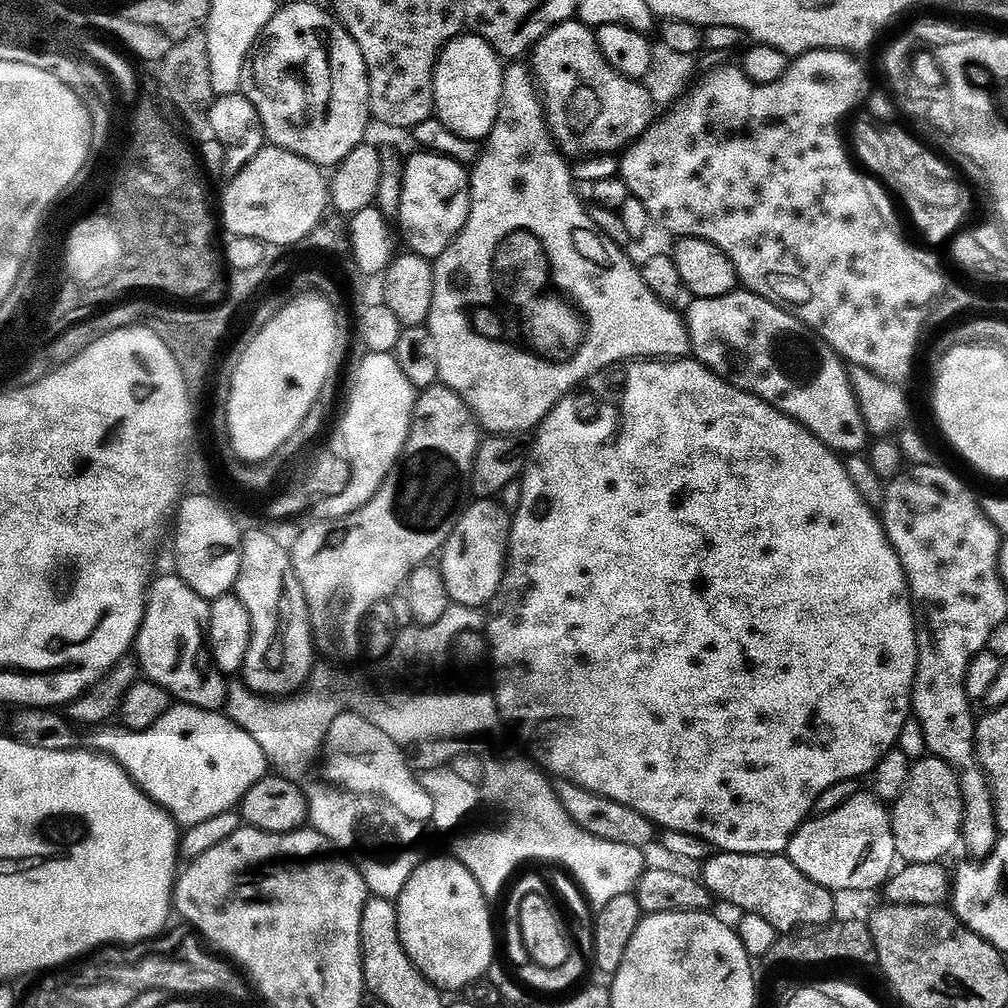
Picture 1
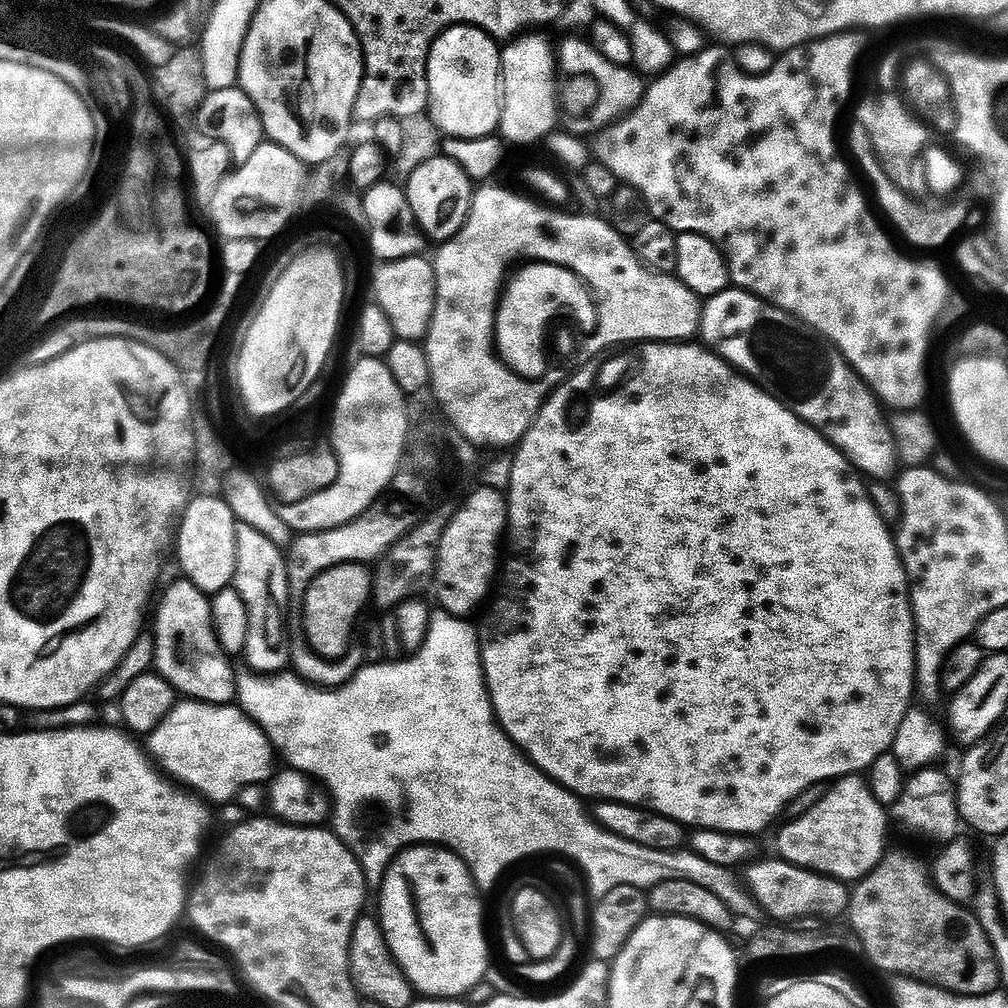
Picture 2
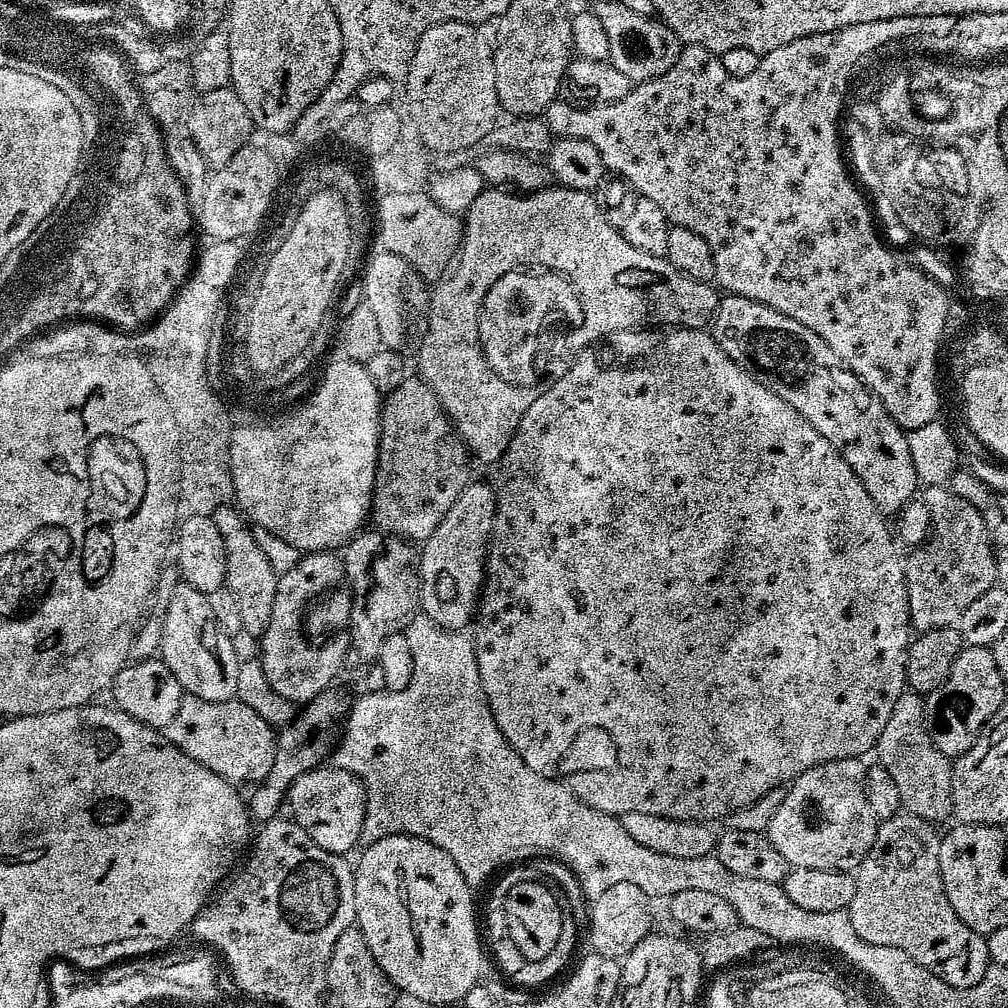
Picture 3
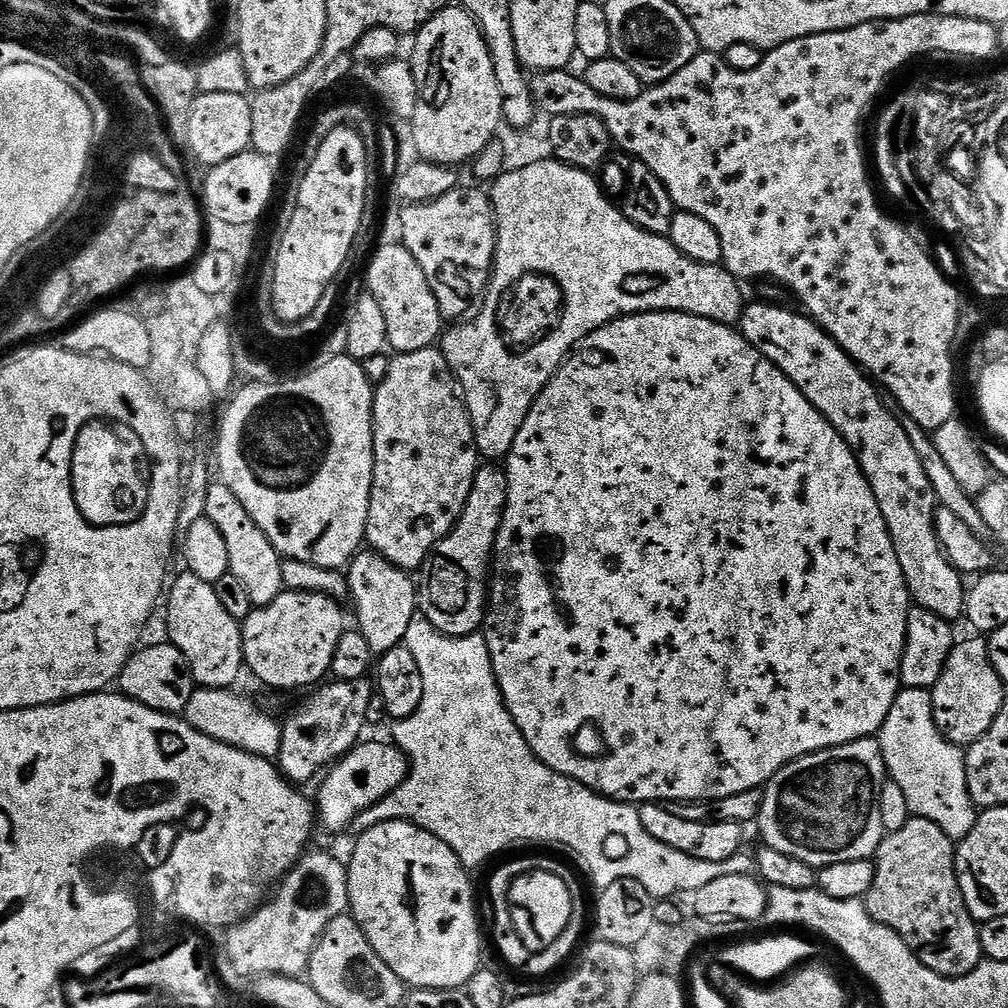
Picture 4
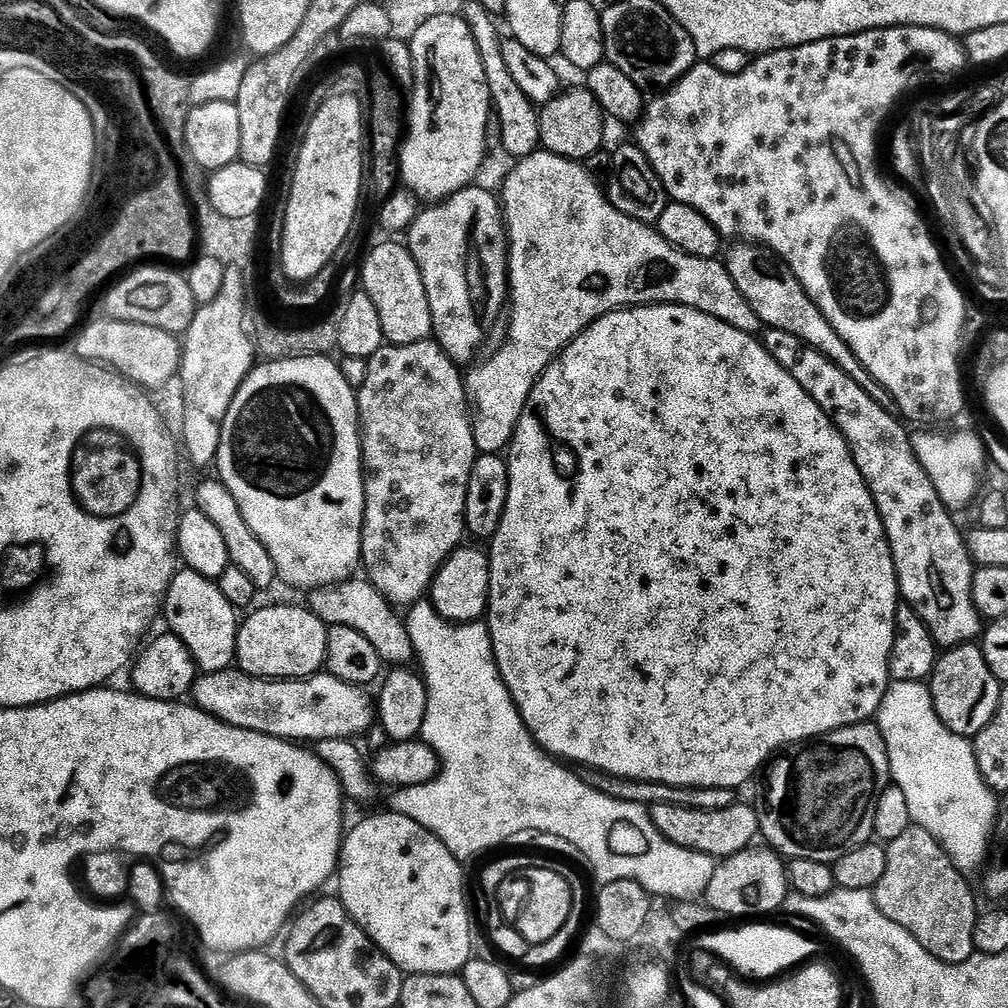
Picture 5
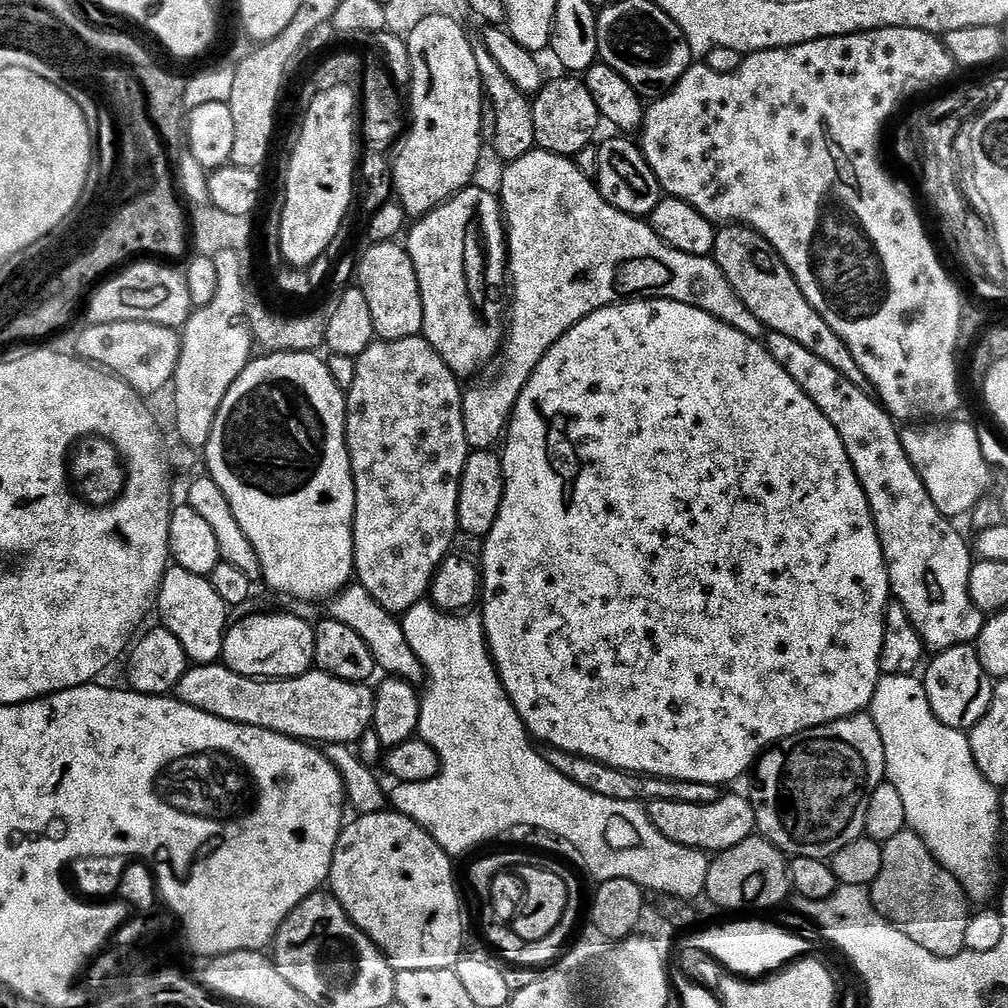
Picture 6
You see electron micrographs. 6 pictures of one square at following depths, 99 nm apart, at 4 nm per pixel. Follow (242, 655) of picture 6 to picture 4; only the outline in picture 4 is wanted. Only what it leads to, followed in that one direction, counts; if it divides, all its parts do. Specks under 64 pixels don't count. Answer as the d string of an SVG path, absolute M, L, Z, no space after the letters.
M286 590L272 604L253 611L242 624L247 671L252 671L266 687L277 688L280 692L296 692L299 688L315 689L324 680L323 676L327 677L331 673L332 663L336 661L336 651L340 649L340 640L346 631L340 604L337 597L326 596L323 592Z

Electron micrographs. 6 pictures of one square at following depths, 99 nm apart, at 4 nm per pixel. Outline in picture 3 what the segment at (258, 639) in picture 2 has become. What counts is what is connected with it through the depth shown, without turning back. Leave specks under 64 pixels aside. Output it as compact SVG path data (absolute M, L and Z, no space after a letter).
M223 506L217 509L214 519L218 532L222 534L222 542L226 546L226 574L228 575L226 587L232 591L234 599L238 602L244 632L256 638L263 637L272 622L276 591L279 588L274 566L270 566L266 554L262 554L262 546L258 546L255 531L250 527L249 521L235 507Z

